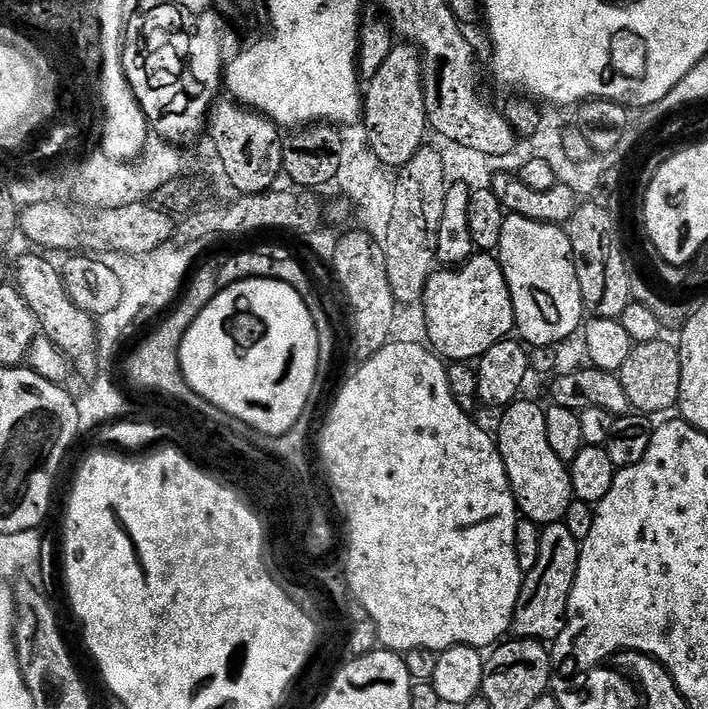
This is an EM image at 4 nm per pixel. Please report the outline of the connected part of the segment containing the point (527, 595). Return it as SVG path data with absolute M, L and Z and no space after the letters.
M545 547L540 551L534 570L526 573L524 586L520 589L520 601L511 626L517 637L533 637L546 642L557 633L568 615L568 589L576 577L579 557L579 551L572 549L571 552L568 548Z

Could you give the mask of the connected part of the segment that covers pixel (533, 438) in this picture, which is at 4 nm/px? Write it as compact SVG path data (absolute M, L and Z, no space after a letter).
M517 398L503 409L500 429L494 432L496 447L506 466L508 481L519 515L541 526L559 525L573 502L572 474L569 465L550 450L546 438L546 411L532 400Z

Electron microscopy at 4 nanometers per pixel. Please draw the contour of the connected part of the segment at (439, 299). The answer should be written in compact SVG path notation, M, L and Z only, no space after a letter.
M480 252L463 265L436 270L430 276L422 303L427 317L429 345L447 361L477 361L515 329L513 300L499 261Z

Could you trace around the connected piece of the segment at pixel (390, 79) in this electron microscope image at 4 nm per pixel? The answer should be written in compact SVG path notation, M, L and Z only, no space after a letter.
M397 43L378 74L367 81L362 96L363 124L367 147L389 169L403 169L425 147L424 135L429 135L430 125L424 101L424 70L421 55L411 44Z

